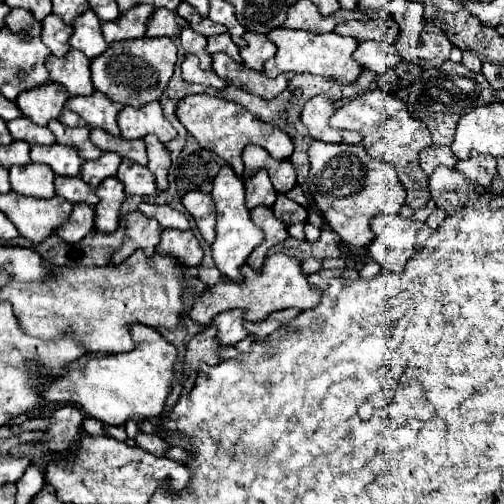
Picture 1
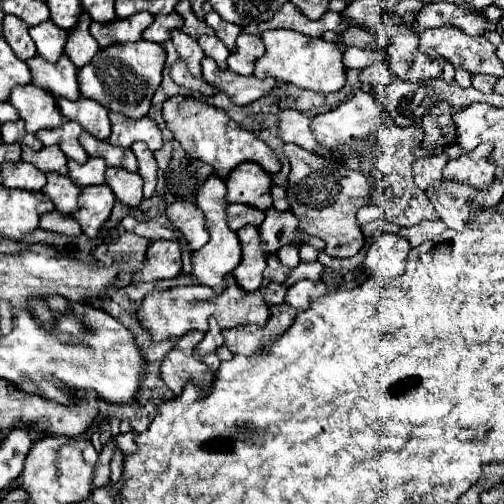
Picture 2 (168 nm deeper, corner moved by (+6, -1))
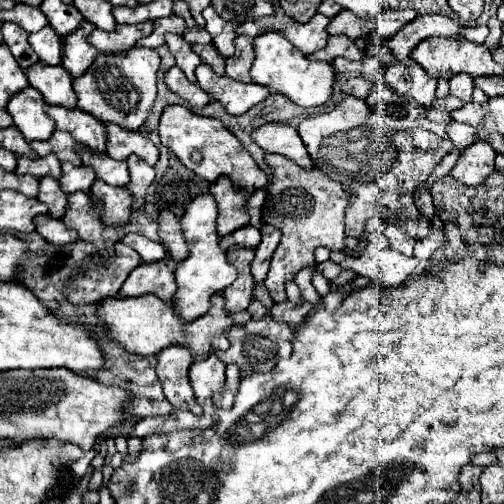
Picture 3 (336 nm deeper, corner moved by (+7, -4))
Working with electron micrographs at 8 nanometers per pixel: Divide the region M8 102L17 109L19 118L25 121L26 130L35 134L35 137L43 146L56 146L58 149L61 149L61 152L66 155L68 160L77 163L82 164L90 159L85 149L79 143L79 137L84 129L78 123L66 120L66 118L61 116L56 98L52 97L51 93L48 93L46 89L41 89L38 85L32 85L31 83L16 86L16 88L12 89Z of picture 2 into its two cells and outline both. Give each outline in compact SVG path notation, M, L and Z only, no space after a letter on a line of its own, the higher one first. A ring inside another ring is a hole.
M38 85L16 86L8 102L17 109L19 118L25 121L25 128L35 134L42 129L54 129L63 125L66 118L61 116L56 98Z
M66 120L63 125L57 126L57 128L37 131L35 137L43 146L56 146L61 149L68 160L82 164L90 159L79 143L79 137L83 131L84 129L78 123Z

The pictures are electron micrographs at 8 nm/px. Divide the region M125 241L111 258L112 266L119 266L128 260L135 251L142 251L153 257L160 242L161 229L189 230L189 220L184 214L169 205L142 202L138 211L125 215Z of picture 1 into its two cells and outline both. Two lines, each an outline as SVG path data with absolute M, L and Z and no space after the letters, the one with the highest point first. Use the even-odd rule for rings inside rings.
M142 202L138 206L138 211L149 218L153 218L160 224L161 229L176 229L176 230L189 230L189 220L187 220L184 214L174 210L169 205L151 204L148 202Z
M140 211L125 215L125 241L111 258L112 266L119 266L128 260L135 251L142 251L153 257L157 243L160 242L161 226L155 219L149 218Z

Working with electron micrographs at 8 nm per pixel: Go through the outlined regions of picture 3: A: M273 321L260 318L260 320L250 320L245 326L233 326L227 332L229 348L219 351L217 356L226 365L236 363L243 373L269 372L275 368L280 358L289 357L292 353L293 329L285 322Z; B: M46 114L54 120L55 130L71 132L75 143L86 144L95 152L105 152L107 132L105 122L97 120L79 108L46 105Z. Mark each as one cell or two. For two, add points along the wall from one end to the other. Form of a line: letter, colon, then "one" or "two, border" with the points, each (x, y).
A: one
B: one

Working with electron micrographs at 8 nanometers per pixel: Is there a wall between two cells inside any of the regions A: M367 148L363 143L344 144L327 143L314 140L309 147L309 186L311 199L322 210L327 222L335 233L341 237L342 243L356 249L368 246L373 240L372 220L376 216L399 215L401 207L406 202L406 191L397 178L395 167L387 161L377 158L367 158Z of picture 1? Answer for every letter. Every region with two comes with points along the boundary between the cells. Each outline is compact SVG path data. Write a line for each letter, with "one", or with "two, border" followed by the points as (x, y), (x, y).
A: one

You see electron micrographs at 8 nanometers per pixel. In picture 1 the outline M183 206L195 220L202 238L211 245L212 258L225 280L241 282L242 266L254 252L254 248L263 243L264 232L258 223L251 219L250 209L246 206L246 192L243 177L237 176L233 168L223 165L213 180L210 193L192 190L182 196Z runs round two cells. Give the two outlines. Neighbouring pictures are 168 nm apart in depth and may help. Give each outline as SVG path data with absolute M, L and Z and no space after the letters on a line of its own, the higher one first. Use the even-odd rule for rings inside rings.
M223 165L213 180L211 197L217 207L216 240L211 245L212 258L225 280L241 282L242 266L254 252L254 248L263 243L264 232L258 223L251 219L250 209L246 206L246 192L243 177L237 176L233 168Z
M192 190L182 196L183 206L195 220L202 238L212 245L216 240L217 207L211 193Z

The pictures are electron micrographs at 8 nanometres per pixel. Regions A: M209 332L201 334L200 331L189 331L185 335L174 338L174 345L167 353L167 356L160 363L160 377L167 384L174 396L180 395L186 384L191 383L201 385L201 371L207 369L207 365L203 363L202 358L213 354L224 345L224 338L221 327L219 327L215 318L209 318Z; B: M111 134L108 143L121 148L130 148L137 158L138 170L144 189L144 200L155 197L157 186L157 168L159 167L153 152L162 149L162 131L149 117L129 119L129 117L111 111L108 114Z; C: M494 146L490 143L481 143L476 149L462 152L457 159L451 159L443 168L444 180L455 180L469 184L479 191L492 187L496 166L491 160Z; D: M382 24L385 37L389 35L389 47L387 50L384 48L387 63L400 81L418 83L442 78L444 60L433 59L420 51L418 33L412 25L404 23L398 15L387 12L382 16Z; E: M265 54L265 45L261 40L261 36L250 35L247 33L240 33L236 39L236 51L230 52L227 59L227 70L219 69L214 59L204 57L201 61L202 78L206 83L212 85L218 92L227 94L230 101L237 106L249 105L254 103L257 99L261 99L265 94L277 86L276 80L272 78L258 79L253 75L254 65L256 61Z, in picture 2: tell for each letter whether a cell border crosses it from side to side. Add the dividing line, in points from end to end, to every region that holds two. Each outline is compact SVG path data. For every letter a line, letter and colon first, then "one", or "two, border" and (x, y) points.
A: two, border (204, 334), (196, 344), (193, 352), (201, 360)
B: two, border (130, 148), (137, 141), (141, 141), (152, 152)
C: one
D: one
E: two, border (228, 69), (239, 74), (252, 75)

